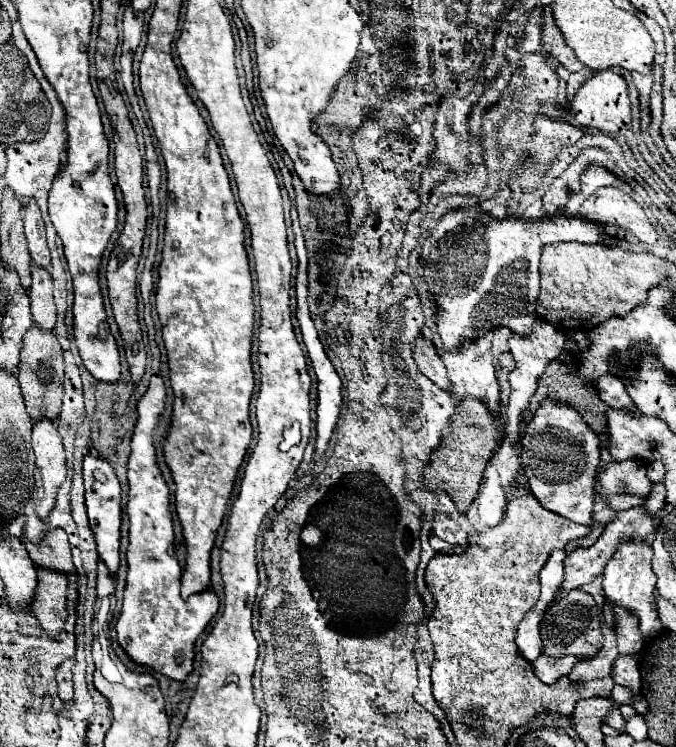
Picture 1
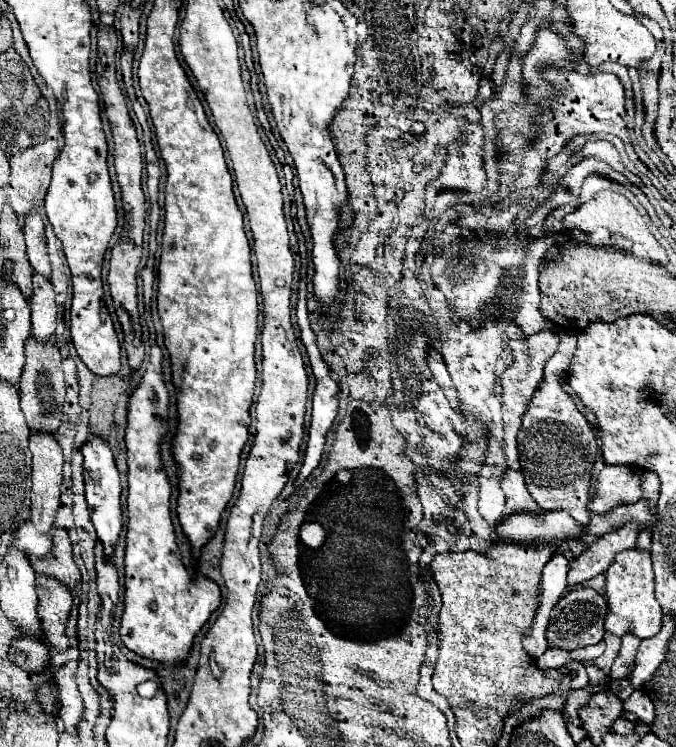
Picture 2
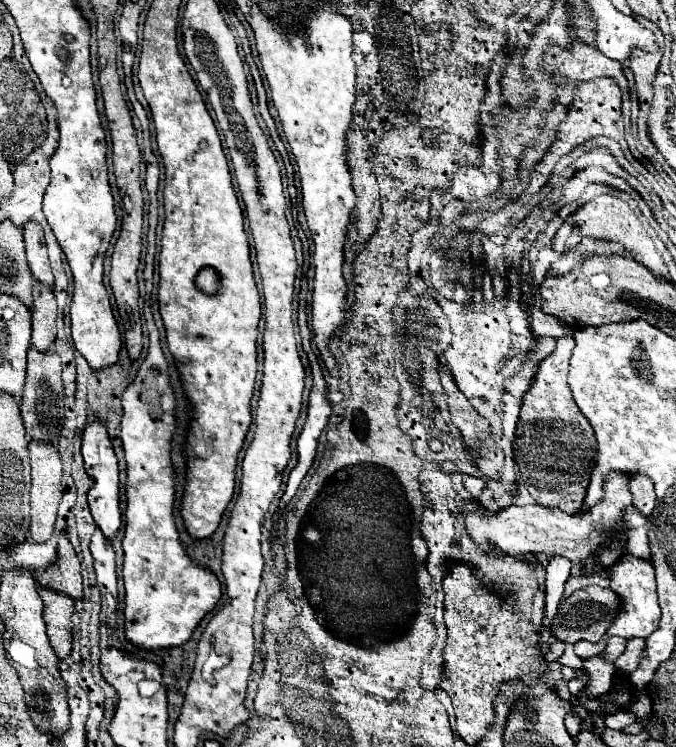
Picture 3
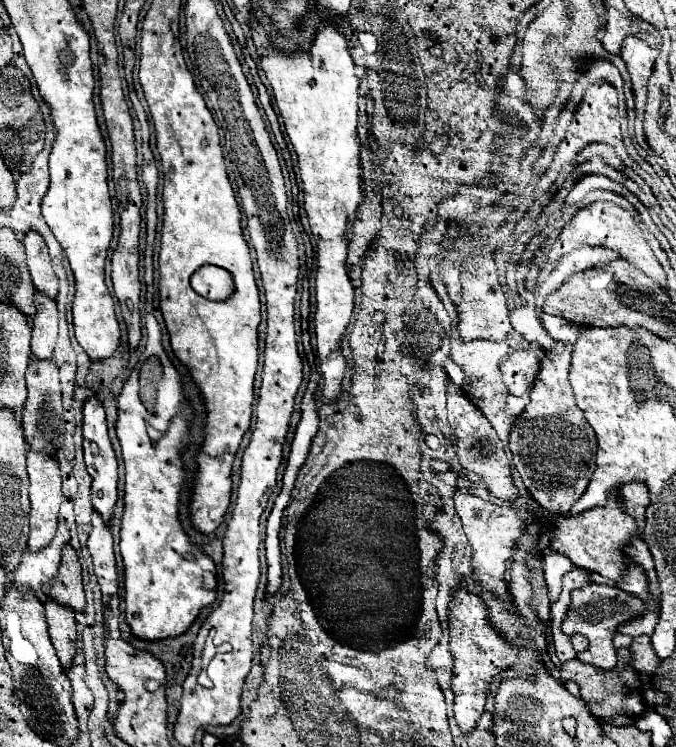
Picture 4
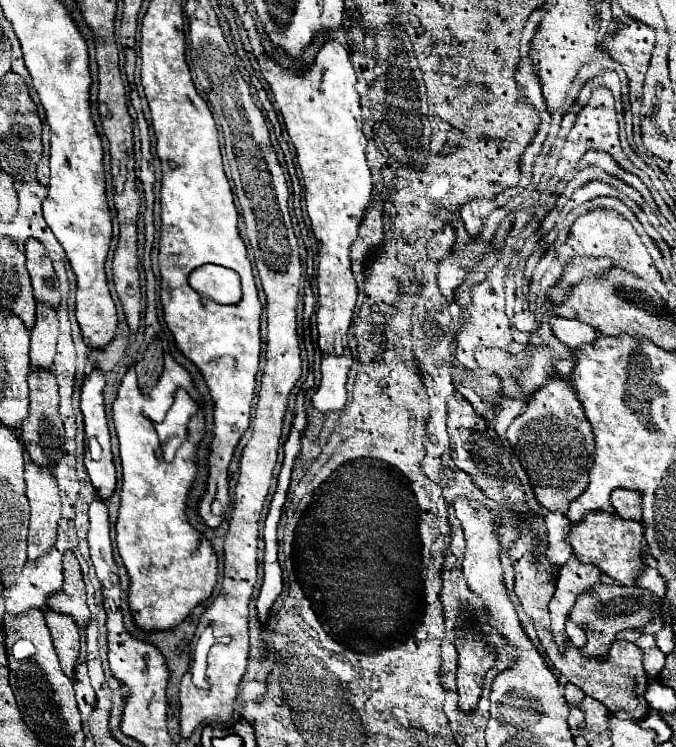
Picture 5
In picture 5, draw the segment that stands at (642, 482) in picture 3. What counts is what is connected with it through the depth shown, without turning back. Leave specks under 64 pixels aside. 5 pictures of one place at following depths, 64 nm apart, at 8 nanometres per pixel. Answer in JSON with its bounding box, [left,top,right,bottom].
[614,490,642,520]

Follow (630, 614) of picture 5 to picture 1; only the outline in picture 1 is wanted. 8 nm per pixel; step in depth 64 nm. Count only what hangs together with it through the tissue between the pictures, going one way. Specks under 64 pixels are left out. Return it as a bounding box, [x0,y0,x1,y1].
[540,590,602,660]

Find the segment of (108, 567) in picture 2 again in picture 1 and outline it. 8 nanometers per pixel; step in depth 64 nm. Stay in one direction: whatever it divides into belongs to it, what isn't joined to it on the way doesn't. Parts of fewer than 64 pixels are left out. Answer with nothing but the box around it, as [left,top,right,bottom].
[96,562,116,596]

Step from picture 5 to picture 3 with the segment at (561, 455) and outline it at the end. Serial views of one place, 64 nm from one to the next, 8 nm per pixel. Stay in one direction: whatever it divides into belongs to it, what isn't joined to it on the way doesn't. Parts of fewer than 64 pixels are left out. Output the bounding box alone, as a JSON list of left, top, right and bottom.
[514,336,596,514]

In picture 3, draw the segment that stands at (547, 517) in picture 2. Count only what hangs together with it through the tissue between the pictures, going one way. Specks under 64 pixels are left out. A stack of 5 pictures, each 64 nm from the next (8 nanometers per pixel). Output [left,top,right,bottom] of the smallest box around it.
[466,472,632,564]

